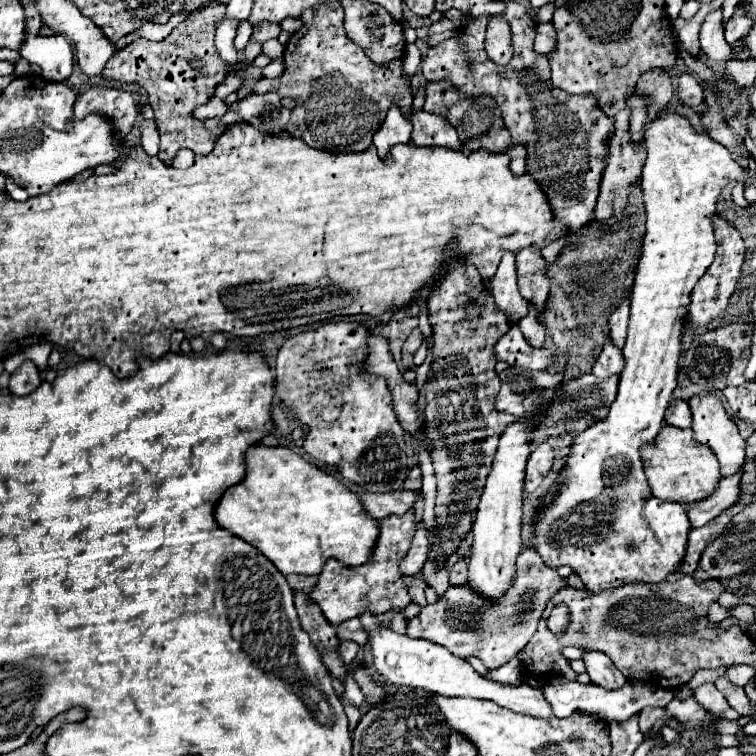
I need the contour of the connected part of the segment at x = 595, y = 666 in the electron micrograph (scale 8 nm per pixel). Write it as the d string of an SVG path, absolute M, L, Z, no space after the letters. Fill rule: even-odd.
M587 650L583 654L583 662L587 666L587 674L591 676L591 682L607 690L617 690L627 682L627 678L615 668L615 664L611 662L611 658L607 658L607 654Z

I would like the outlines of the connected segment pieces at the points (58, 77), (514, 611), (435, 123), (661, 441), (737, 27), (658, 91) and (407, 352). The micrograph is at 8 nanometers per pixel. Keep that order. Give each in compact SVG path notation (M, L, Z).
M27 34L19 50L25 60L41 68L41 76L51 82L63 82L73 72L73 48L65 36Z
M525 548L517 558L517 572L511 586L499 600L487 600L469 584L451 586L435 604L427 604L419 616L407 622L407 634L431 640L459 658L475 656L487 668L499 668L527 646L547 602L565 586L567 578L561 578L549 568L533 548Z
M419 110L411 114L411 122L411 140L415 146L443 146L451 150L461 150L461 142L457 138L455 128L441 116Z
M663 424L653 444L641 446L639 452L643 458L643 466L645 466L645 474L651 490L657 498L663 498L663 500L675 500L683 504L703 500L703 496L709 496L715 490L715 484L721 478L719 462L715 454L705 444L695 442L691 430L681 430L681 428Z
M735 12L733 18L725 24L725 38L727 38L727 42L729 42L729 44L743 42L743 40L747 38L751 26L753 26L753 24L751 24L741 12L739 12L739 14Z
M663 70L645 72L645 74L639 78L639 82L637 82L637 86L635 86L635 92L637 92L641 98L647 96L647 100L651 100L651 106L649 106L651 110L649 110L649 114L647 114L647 124L649 124L655 116L659 116L659 112L667 106L667 102L669 102L671 96L673 96L671 78L669 78L669 74L663 72Z
M415 328L403 344L403 356L413 356L417 352L417 348L421 346L421 342L423 342L423 334L419 332L419 328Z

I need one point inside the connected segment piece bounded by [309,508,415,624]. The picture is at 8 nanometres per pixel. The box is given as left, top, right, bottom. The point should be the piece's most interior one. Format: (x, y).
(342, 592)

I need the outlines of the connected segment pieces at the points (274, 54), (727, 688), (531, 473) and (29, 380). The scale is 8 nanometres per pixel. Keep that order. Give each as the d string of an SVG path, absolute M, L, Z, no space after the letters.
M269 40L267 44L263 44L263 54L267 54L271 60L281 58L283 56L283 46L279 44L279 40Z
M725 676L719 678L719 680L715 682L715 686L717 686L719 692L723 692L723 696L725 696L727 702L729 702L729 706L735 708L741 716L749 716L749 714L751 714L753 706L751 706L751 702L749 702L749 698L747 698L747 694L745 694L743 688L733 686Z
M541 442L529 456L527 460L527 468L525 468L525 490L533 492L535 488L539 488L539 484L543 482L543 478L547 476L547 472L553 466L553 448L547 442Z
M25 360L13 374L9 380L9 390L15 396L25 396L31 394L37 386L41 384L41 376L37 366L31 360Z

